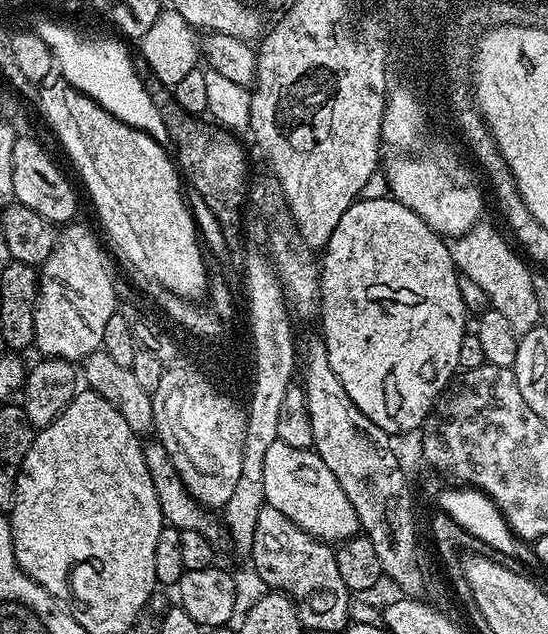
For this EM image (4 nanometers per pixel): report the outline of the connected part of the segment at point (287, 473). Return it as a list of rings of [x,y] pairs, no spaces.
[[[277,441],[264,456],[264,494],[266,505],[284,512],[304,532],[327,544],[342,544],[359,533],[356,508],[351,504],[340,480],[313,448],[292,448]]]

